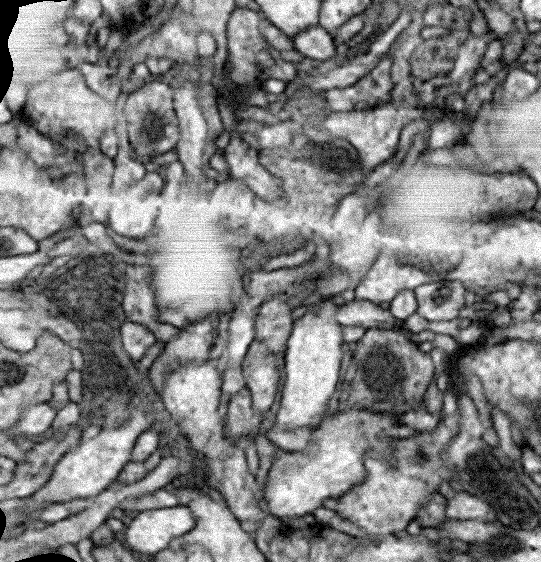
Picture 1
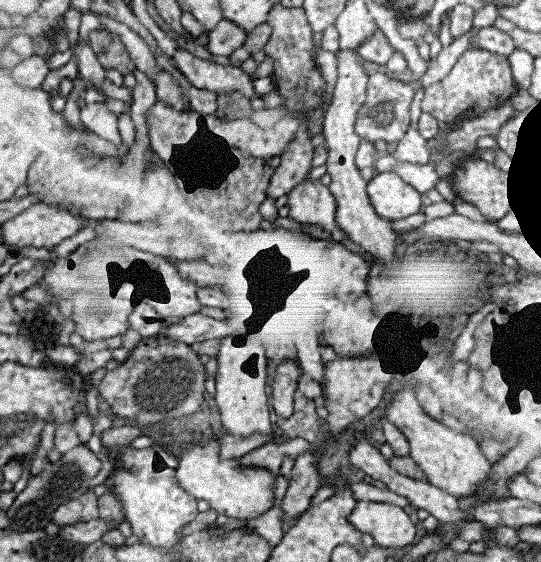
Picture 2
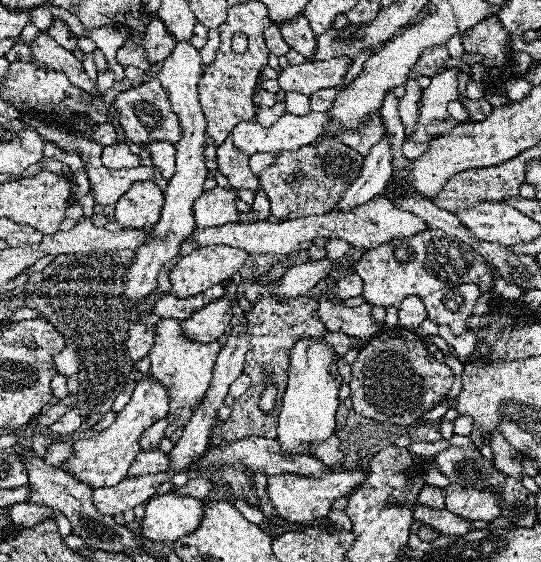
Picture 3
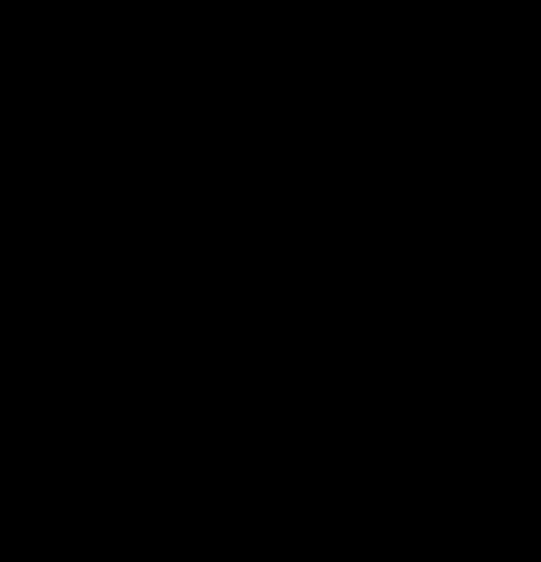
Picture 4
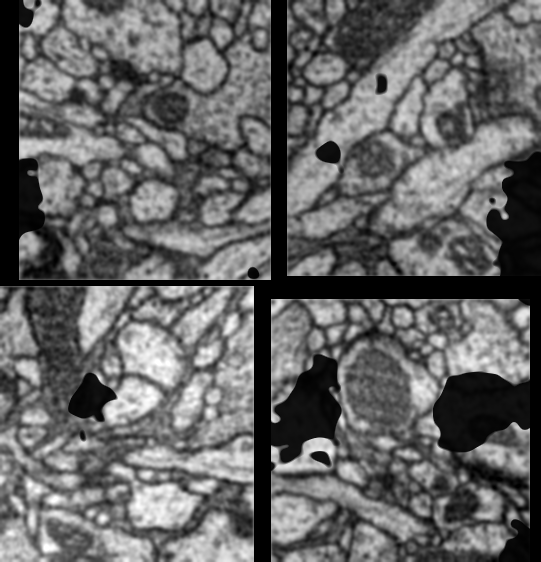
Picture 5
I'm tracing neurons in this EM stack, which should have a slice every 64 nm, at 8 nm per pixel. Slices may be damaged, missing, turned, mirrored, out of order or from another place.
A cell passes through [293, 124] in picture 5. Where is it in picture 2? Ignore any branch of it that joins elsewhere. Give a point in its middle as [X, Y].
[267, 118]

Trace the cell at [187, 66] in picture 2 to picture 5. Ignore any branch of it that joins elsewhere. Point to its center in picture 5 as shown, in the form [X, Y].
[327, 69]

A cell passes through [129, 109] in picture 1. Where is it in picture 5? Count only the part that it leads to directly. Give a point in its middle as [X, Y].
[254, 88]

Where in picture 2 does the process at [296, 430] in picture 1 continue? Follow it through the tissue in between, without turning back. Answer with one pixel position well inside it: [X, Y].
[231, 448]

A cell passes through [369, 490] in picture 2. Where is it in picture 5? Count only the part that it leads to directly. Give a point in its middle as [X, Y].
[205, 486]

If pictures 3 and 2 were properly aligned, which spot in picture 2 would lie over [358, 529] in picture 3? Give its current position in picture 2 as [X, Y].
[185, 530]

